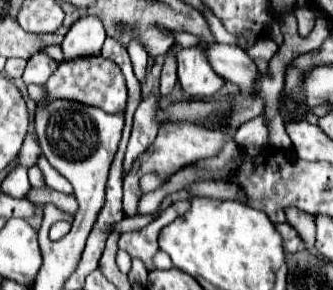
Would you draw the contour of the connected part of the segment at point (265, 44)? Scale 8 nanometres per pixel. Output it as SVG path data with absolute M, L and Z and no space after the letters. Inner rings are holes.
M260 39L256 45L252 45L246 53L250 55L250 57L262 57L262 59L266 59L266 61L270 61L274 55L276 55L276 51L278 51L278 45L272 41L272 39Z

